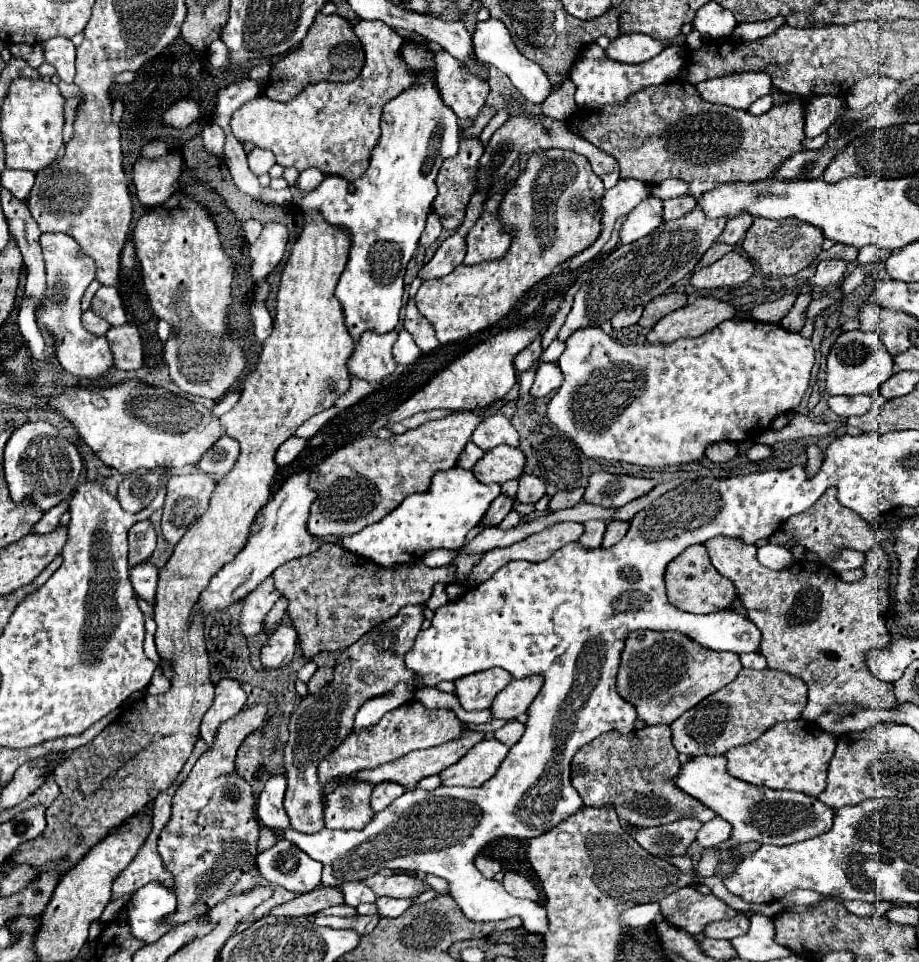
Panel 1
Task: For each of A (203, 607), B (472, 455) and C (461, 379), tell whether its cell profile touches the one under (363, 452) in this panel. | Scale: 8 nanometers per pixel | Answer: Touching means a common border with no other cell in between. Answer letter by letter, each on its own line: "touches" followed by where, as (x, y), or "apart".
A: touches (311, 507)
B: touches (460, 452)
C: touches (467, 410)

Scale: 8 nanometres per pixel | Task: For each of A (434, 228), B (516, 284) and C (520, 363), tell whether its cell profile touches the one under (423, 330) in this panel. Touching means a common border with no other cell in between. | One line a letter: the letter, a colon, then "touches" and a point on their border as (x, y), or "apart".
A: apart
B: touches (427, 320)
C: apart

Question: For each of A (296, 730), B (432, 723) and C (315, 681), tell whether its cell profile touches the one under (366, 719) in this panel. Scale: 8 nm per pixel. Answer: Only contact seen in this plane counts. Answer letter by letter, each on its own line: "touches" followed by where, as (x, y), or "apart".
A: touches (378, 696)
B: touches (383, 717)
C: apart

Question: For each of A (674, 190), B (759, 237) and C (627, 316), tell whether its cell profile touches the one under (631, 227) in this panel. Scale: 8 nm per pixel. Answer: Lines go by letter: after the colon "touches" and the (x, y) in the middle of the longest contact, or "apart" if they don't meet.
A: touches (656, 196)
B: apart
C: apart

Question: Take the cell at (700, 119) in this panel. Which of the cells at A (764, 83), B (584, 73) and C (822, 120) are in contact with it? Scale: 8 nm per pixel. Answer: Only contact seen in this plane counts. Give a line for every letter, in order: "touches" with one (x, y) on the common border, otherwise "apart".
A: touches (716, 104)
B: touches (629, 95)
C: touches (804, 118)

